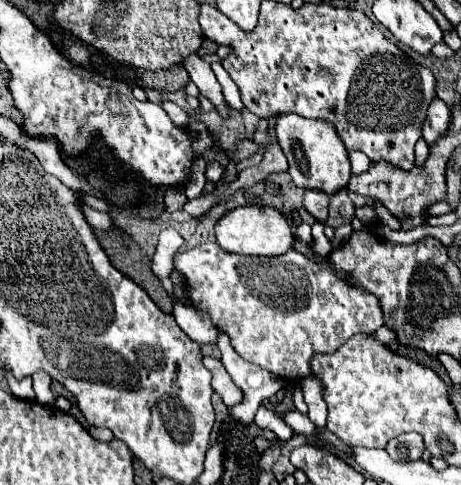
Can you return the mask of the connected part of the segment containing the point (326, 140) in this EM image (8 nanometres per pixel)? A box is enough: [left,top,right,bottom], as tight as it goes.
[276,114,352,196]

